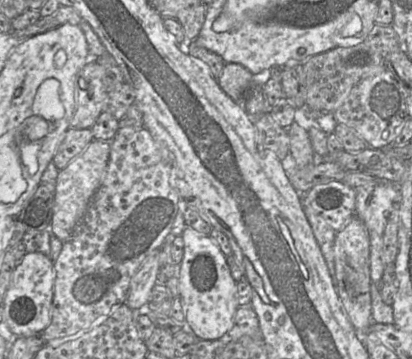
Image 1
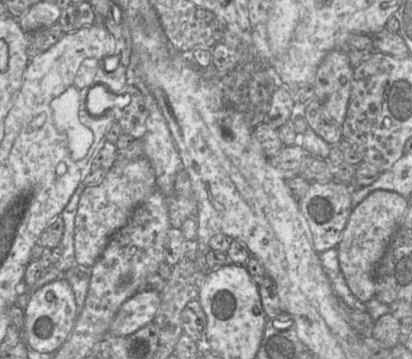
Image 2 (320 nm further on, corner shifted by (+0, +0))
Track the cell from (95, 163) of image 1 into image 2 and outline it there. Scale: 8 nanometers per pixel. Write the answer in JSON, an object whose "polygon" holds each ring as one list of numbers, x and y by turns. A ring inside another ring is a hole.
{"polygon":[[143,156,130,162,116,162,101,182,87,186,79,199,75,217,74,251,77,266,91,269,110,238,128,222,133,210,156,190,152,165]]}

